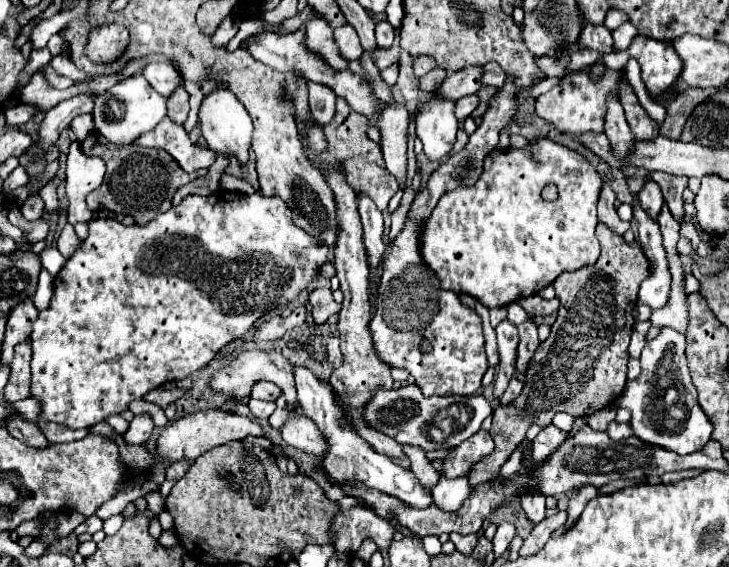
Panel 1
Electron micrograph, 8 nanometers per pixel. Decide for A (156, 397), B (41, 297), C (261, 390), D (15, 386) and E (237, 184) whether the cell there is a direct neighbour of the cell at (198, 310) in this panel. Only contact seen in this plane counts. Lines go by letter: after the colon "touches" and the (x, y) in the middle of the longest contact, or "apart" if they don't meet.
A: touches (151, 390)
B: touches (51, 296)
C: apart
D: touches (30, 367)
E: touches (236, 191)

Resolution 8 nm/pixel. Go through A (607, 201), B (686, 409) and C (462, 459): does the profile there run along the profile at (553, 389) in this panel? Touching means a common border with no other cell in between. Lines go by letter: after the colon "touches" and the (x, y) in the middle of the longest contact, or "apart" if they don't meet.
A: touches (610, 229)
B: touches (621, 392)
C: touches (486, 454)

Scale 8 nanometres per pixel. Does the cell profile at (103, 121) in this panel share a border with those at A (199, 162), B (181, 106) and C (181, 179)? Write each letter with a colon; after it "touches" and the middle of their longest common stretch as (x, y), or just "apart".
A: touches (150, 130)
B: touches (166, 106)
C: touches (112, 142)

